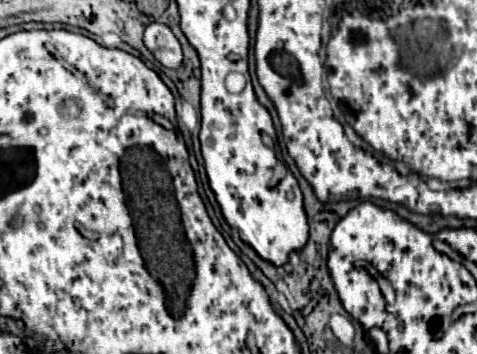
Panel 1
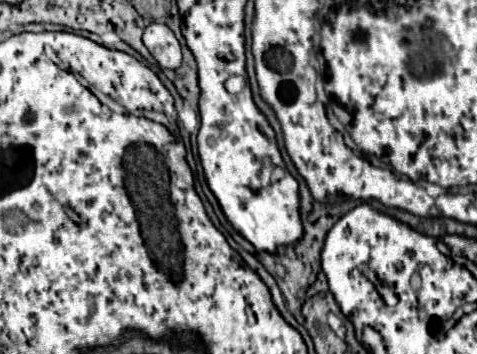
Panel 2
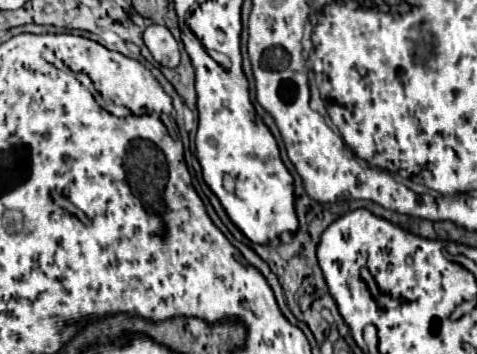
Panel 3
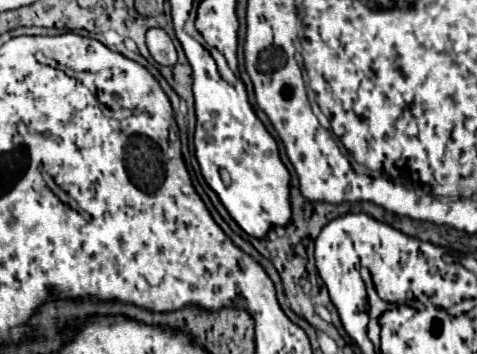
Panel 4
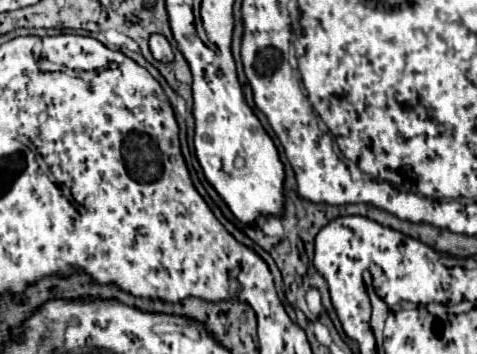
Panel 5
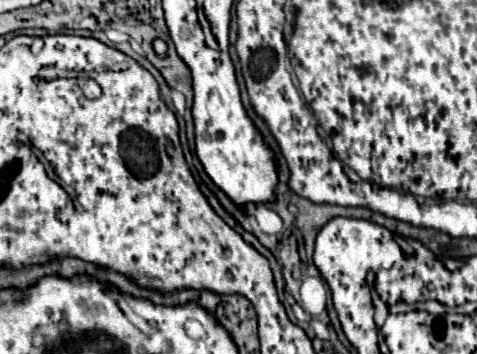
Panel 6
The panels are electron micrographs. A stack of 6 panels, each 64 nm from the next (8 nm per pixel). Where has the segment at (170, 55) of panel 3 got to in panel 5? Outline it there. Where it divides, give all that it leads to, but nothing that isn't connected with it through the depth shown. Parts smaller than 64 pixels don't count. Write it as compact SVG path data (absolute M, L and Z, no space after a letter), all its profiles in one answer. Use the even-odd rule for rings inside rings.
M154 34L154 36L150 38L150 50L152 50L154 58L160 60L160 62L172 62L172 60L174 60L172 48L170 48L168 40L166 40L162 34Z

